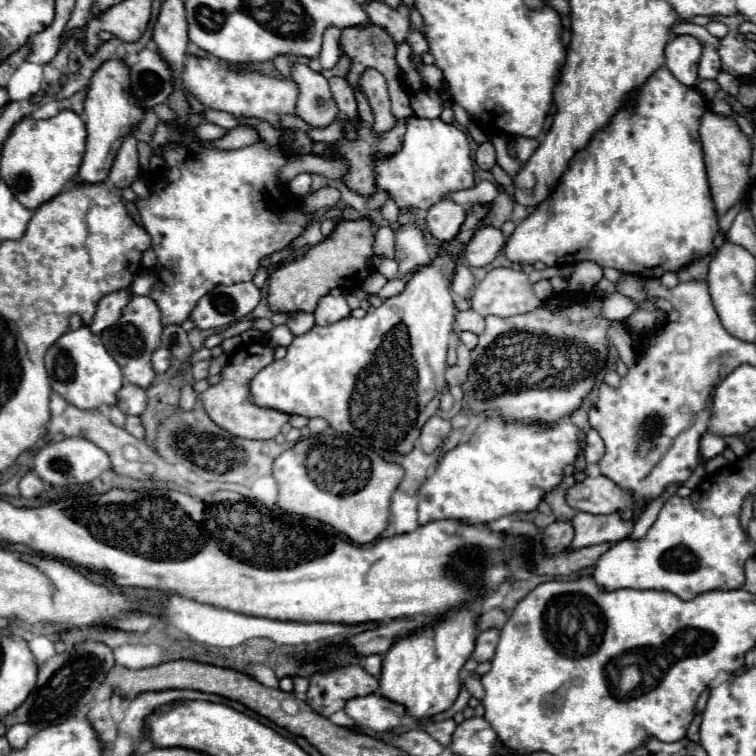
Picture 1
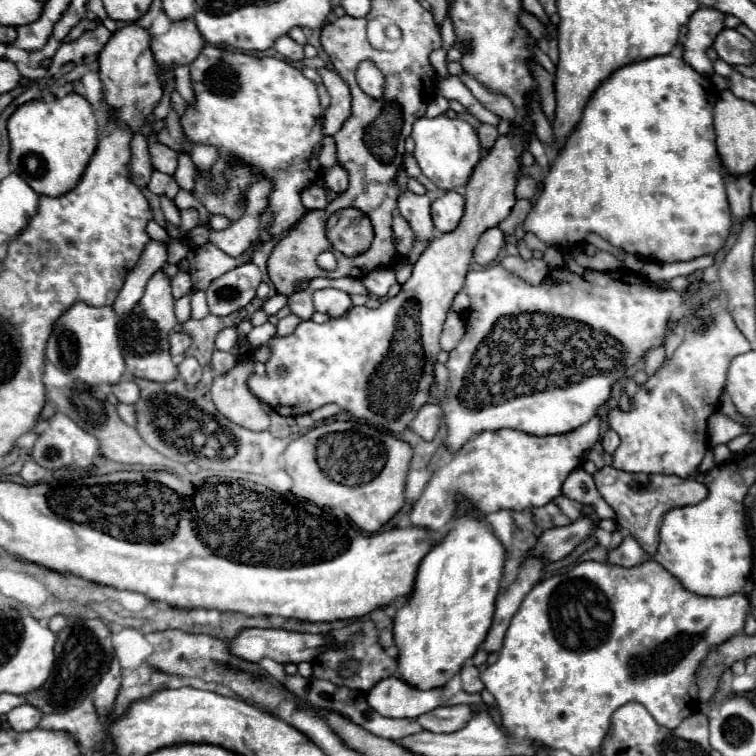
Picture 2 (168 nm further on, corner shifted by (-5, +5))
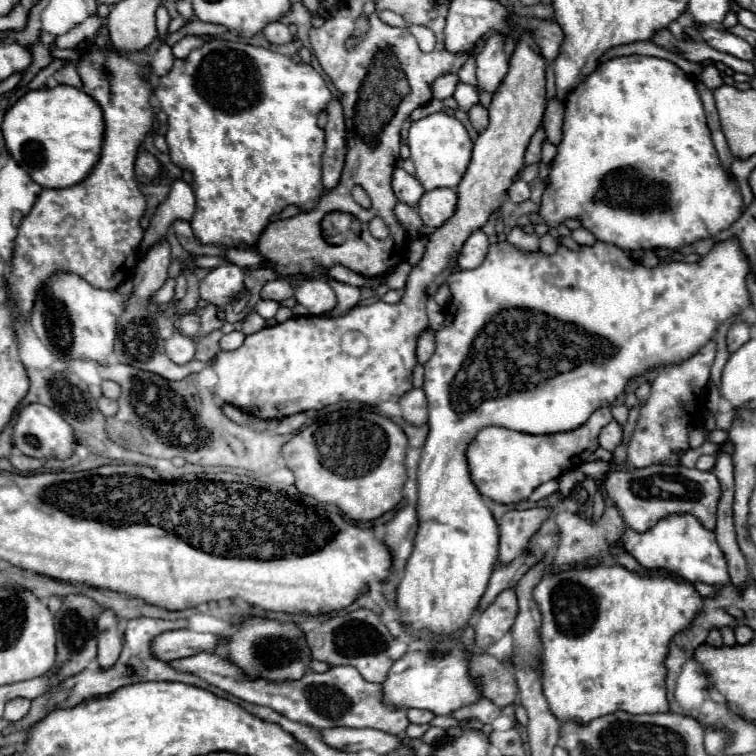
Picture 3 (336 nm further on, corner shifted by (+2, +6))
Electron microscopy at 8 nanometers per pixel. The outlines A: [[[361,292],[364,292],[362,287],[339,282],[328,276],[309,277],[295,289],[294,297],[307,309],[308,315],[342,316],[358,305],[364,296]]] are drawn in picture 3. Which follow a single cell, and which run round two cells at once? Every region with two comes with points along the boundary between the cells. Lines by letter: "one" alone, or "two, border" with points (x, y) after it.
A: two, border (325, 277), (325, 281), (336, 296), (336, 305), (330, 313)

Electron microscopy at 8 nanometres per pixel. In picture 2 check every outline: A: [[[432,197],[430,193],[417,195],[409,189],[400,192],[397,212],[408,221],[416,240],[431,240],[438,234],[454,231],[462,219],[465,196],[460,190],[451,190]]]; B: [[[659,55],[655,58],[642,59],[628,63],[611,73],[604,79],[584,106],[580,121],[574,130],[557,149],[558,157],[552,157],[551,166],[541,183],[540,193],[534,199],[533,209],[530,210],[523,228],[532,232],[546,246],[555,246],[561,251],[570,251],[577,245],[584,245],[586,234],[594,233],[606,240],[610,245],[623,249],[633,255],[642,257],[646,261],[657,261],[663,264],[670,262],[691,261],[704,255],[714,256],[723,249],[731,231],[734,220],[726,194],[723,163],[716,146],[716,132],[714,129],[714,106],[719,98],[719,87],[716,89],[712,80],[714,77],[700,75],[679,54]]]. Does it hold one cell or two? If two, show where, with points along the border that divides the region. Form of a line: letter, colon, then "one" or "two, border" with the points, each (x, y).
A: two, border (433, 199), (430, 203), (430, 215), (433, 227), (438, 233)
B: one

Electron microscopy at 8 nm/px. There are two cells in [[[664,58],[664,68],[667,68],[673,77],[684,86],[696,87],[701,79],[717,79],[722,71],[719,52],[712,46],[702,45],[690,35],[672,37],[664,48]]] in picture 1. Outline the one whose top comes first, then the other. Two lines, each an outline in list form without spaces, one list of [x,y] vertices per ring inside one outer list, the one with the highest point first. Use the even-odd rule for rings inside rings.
[[[693,36],[672,37],[664,48],[664,68],[667,68],[684,86],[696,87],[699,81],[699,59],[703,49],[704,45]]]
[[[704,45],[698,66],[698,79],[717,79],[718,74],[722,71],[719,52],[708,45]]]

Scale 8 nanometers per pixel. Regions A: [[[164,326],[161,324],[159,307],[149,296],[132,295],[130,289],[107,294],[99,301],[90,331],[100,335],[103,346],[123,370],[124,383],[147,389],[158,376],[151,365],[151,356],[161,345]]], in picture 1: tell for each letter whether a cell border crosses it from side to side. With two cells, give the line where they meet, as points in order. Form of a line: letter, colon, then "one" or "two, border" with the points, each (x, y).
A: two, border (132, 295), (122, 308), (118, 319), (100, 335)

